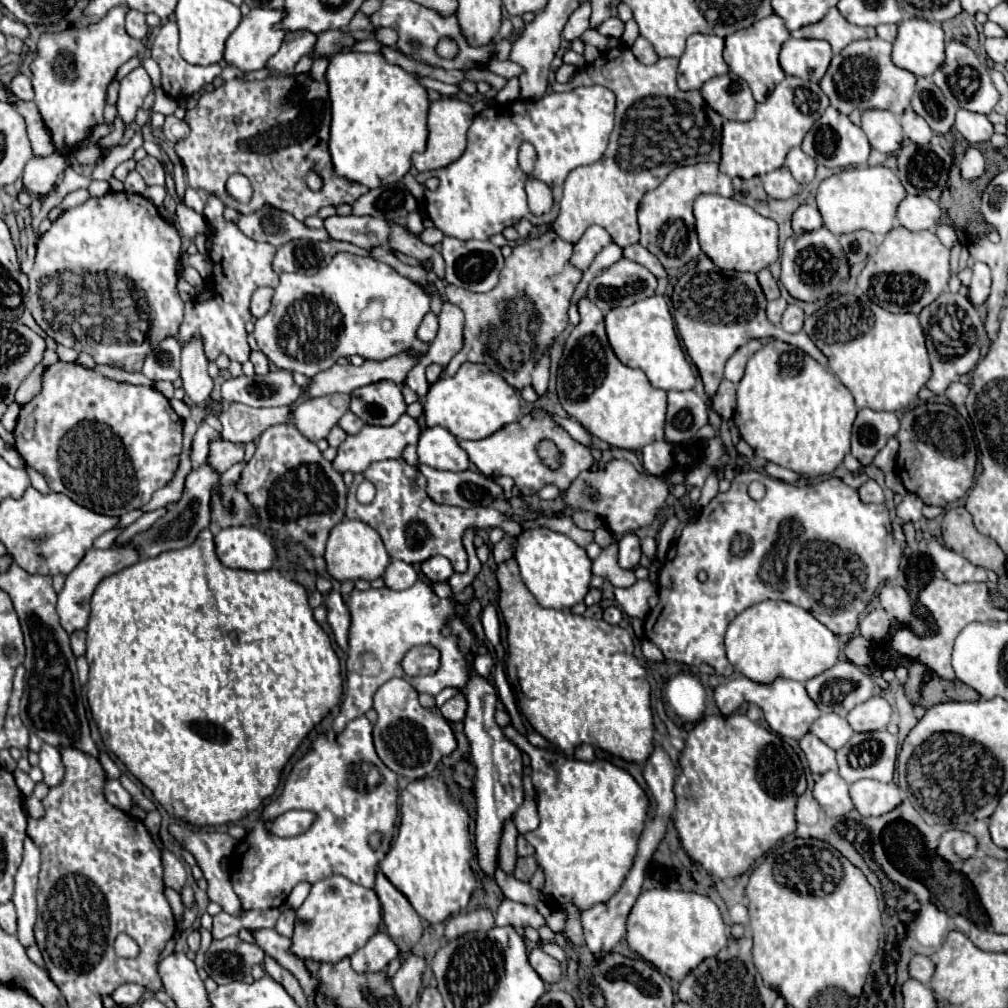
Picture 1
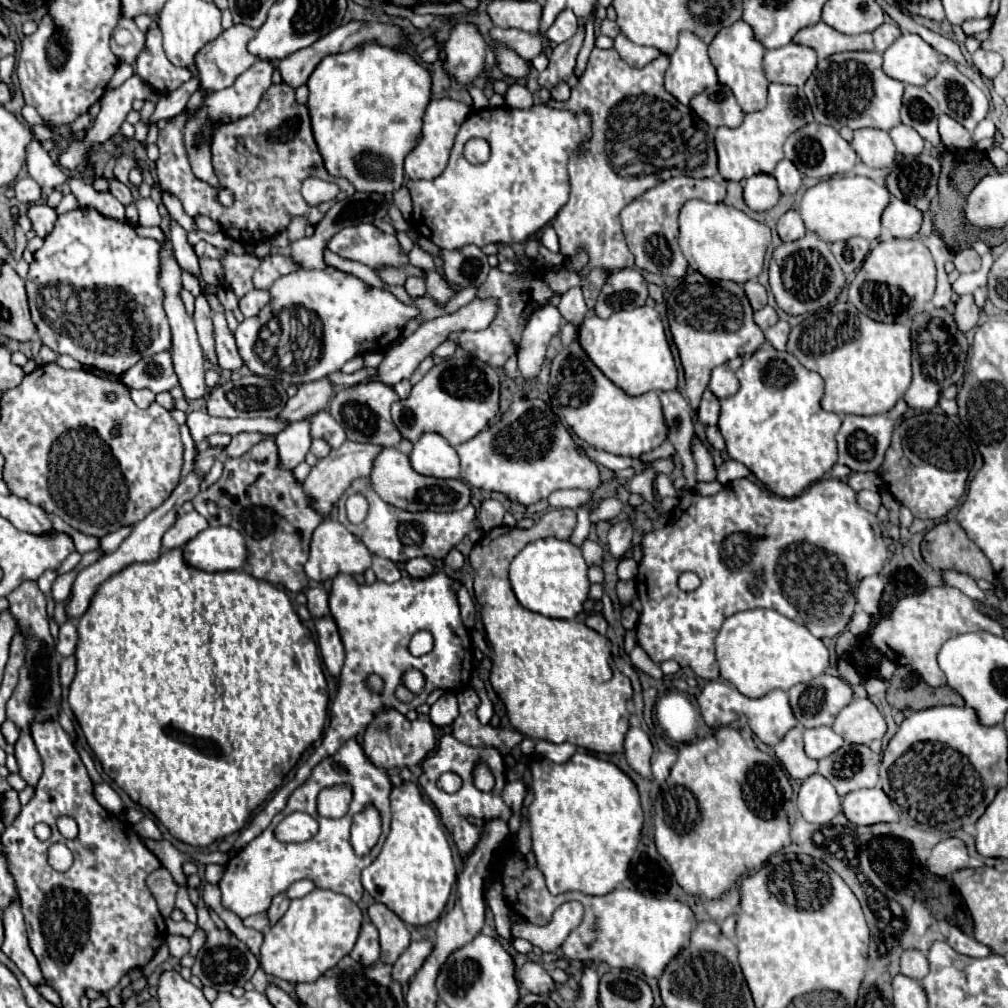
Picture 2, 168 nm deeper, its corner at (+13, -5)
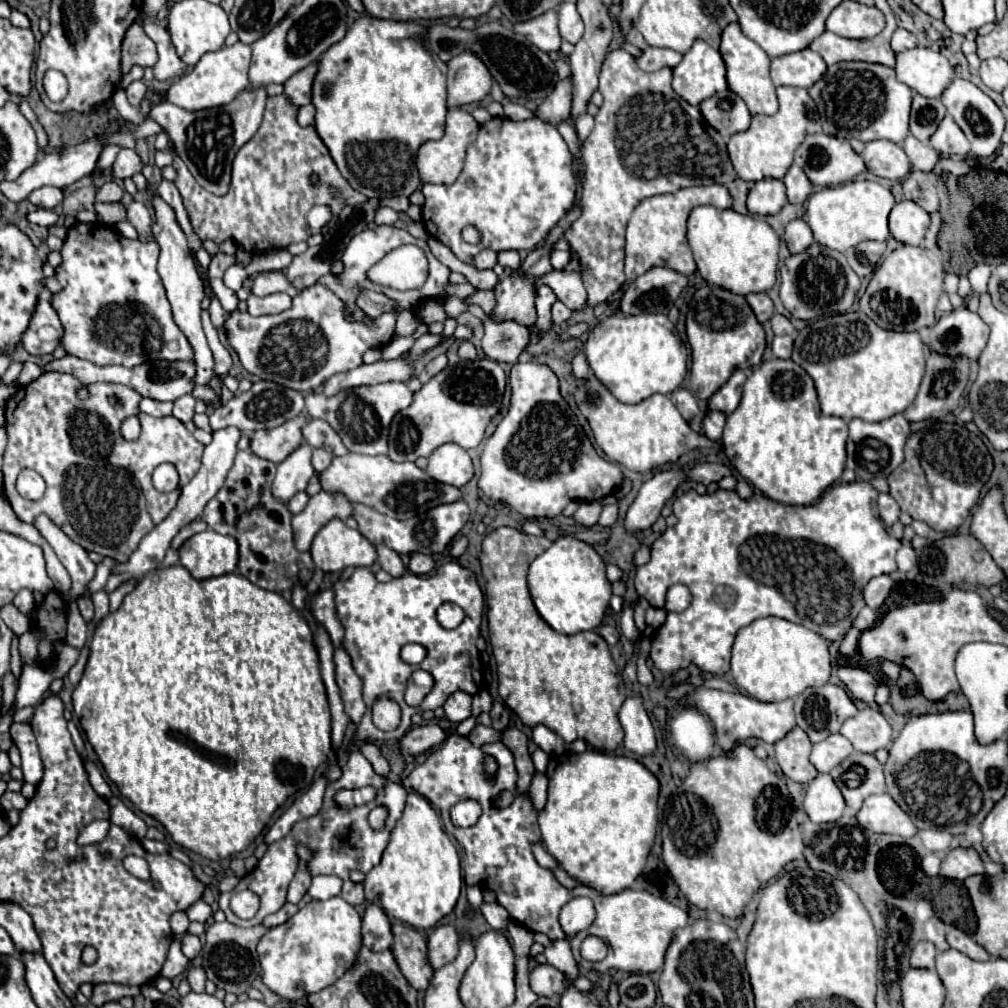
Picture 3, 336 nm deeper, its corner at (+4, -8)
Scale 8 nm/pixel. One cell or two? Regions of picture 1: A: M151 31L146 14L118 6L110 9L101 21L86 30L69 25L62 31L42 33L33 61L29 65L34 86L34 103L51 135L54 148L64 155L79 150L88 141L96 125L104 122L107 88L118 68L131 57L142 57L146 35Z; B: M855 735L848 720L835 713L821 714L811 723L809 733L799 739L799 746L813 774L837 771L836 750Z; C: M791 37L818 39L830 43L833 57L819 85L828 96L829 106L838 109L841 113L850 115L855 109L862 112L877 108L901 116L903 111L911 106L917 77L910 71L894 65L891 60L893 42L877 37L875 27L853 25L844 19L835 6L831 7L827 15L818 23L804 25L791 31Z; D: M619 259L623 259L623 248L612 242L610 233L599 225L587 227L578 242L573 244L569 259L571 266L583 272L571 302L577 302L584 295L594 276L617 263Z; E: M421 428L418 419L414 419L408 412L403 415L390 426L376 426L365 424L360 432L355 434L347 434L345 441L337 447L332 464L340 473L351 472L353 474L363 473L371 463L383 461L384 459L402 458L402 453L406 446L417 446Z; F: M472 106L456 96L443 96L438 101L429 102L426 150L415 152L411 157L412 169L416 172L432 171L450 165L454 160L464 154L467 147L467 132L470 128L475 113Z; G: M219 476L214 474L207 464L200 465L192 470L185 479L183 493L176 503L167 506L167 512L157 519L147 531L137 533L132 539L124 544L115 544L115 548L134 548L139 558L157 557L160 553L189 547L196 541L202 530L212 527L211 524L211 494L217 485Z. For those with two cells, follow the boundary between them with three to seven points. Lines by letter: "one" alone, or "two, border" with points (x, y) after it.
A: two, border (129, 9), (124, 16), (124, 28), (131, 36), (144, 41)
B: two, border (809, 733), (815, 734), (835, 750)
C: two, border (876, 37), (852, 40), (833, 54)
D: two, border (612, 242), (596, 256), (585, 272)
E: one
F: one
G: one

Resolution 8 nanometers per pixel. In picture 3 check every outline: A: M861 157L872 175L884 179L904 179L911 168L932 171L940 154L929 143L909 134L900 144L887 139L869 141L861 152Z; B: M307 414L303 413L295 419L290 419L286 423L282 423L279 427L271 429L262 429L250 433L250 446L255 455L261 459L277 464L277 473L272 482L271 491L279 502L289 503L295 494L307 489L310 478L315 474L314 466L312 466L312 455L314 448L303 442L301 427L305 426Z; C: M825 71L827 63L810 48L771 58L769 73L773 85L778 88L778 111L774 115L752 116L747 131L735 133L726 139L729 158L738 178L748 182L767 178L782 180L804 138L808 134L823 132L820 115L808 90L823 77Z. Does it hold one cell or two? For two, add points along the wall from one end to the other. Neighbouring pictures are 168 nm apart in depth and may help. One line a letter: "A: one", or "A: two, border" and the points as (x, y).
A: two, border (900, 144), (906, 156), (911, 167)
B: two, border (302, 441), (290, 452), (277, 464)
C: two, border (777, 86), (789, 85), (802, 87), (807, 90)

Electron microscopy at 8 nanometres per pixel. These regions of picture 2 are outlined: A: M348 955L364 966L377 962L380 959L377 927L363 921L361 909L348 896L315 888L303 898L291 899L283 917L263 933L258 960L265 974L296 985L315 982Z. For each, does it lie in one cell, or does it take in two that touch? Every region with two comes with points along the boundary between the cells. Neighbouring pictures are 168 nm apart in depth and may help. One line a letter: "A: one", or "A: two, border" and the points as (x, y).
A: two, border (363, 921), (360, 925), (356, 942), (349, 952), (350, 954)

